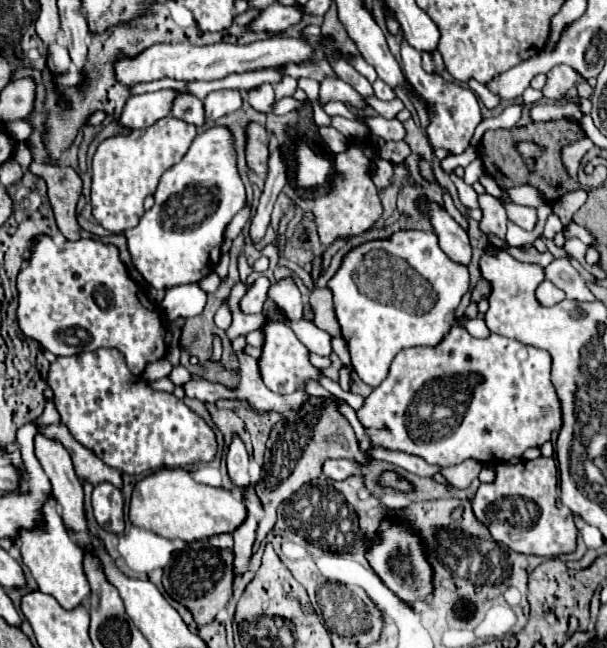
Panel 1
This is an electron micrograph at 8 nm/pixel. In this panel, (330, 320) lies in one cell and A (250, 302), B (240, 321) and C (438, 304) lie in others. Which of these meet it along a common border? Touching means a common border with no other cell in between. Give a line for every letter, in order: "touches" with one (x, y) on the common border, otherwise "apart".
A: apart
B: apart
C: touches (335, 312)

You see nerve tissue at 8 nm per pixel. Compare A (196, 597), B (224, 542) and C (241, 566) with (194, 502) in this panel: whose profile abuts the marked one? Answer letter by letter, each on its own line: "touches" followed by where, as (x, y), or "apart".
A: touches (195, 540)
B: touches (219, 533)
C: touches (241, 524)

